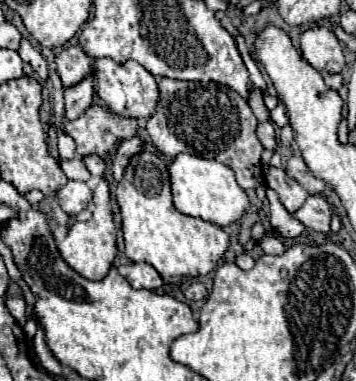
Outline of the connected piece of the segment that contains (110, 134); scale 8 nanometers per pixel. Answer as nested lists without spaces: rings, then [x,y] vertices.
[[[90,105],[76,121],[64,121],[62,131],[76,141],[76,153],[112,159],[116,147],[138,135],[138,121],[120,117],[102,105]]]

